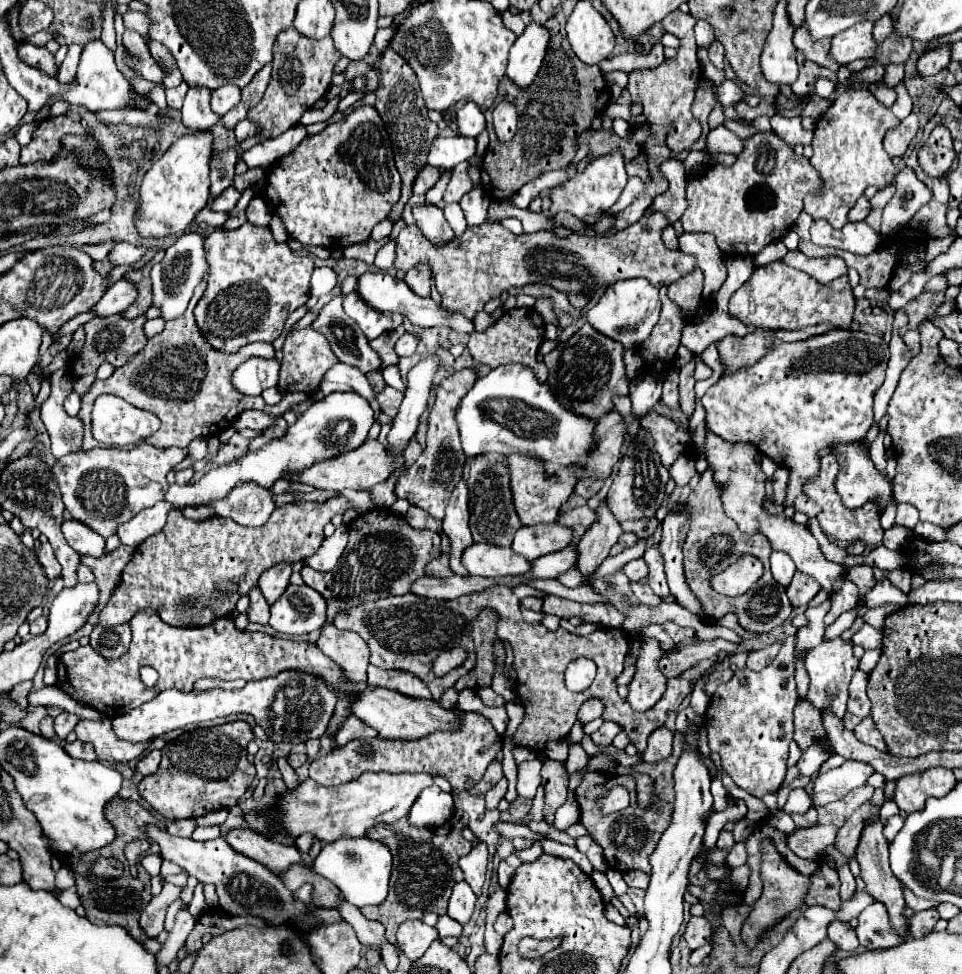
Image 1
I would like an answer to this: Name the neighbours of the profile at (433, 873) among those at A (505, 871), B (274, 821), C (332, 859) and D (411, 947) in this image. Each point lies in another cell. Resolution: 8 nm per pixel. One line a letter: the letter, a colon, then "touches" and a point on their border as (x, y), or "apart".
A: apart
B: touches (382, 823)
C: touches (391, 871)
D: touches (401, 924)

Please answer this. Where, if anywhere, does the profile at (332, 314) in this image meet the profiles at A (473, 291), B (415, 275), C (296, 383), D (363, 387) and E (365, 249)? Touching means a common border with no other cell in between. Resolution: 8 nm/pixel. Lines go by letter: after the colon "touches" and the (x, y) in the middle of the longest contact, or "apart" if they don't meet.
A: apart
B: apart
C: touches (326, 340)
D: touches (354, 366)
E: apart

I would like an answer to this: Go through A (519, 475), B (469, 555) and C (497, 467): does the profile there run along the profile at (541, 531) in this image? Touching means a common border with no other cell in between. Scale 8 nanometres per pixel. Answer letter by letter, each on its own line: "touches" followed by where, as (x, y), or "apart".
A: touches (538, 523)
B: touches (520, 553)
C: touches (514, 535)

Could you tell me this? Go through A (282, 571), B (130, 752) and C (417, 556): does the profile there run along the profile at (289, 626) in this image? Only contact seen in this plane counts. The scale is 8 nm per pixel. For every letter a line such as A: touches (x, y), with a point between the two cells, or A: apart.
A: touches (281, 595)
B: apart
C: touches (322, 596)

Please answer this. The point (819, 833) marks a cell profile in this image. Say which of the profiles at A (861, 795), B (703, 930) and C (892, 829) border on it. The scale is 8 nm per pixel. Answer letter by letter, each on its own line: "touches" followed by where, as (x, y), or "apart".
A: touches (827, 824)
B: apart
C: apart

